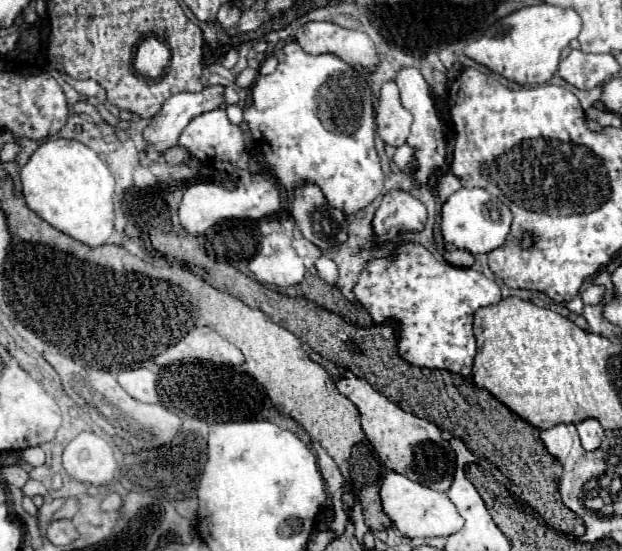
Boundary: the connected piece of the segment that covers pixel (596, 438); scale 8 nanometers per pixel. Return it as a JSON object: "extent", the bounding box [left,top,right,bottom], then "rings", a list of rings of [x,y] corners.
{"extent":[577,419,605,451],"rings":[[[585,419],[577,423],[577,433],[581,437],[581,445],[585,451],[595,451],[605,437],[605,431],[597,419]]]}

